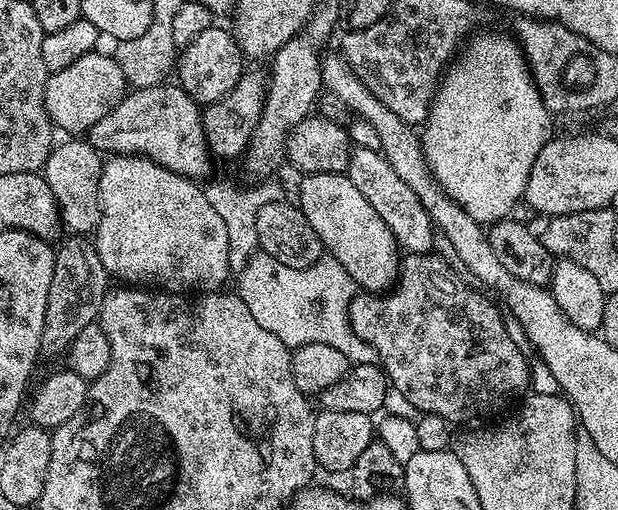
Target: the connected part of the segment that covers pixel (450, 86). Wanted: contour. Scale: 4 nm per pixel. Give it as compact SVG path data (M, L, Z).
M509 32L506 33L482 34L479 39L471 43L466 56L464 56L462 60L458 62L455 60L453 64L445 70L445 73L440 79L442 86L440 86L439 89L437 86L436 92L432 97L430 108L427 110L424 124L421 126L423 129L420 129L422 150L426 156L428 167L436 179L436 183L460 208L464 211L468 211L468 215L472 215L472 219L476 219L484 227L489 226L495 221L505 221L513 214L510 212L513 211L514 204L516 204L517 201L521 202L523 200L526 192L526 184L528 183L528 175L536 163L536 155L540 155L540 151L550 142L550 138L555 136L556 133L553 123L550 122L550 120L552 120L552 114L550 110L546 108L544 99L536 87L534 76L530 73L530 65L526 62L526 57L522 53L522 47Z

